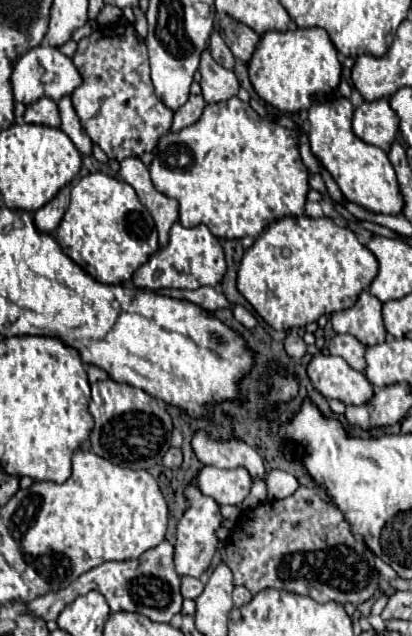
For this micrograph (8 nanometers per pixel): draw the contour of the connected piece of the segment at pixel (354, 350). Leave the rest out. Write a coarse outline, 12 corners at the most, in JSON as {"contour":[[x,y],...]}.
{"contour":[[335,335],[329,353],[357,371],[365,369],[365,345],[353,335]]}

